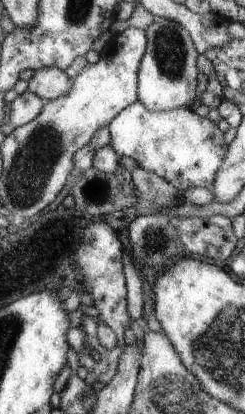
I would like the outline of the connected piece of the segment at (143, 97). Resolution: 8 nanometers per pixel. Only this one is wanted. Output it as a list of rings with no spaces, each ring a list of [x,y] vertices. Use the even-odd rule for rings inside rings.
[[[154,18],[154,23],[151,26],[146,28],[146,36],[148,38],[148,43],[146,46],[146,53],[143,57],[143,63],[139,71],[139,83],[138,83],[138,101],[143,103],[147,107],[147,110],[150,110],[154,113],[160,113],[163,111],[172,111],[177,109],[196,109],[199,105],[206,105],[210,108],[219,107],[223,102],[223,91],[220,82],[216,82],[216,78],[212,80],[210,76],[210,82],[214,82],[214,86],[210,84],[210,92],[204,90],[202,96],[198,96],[198,68],[197,64],[197,51],[195,45],[193,44],[190,32],[182,26],[180,23],[176,23],[171,19],[166,18]]]

